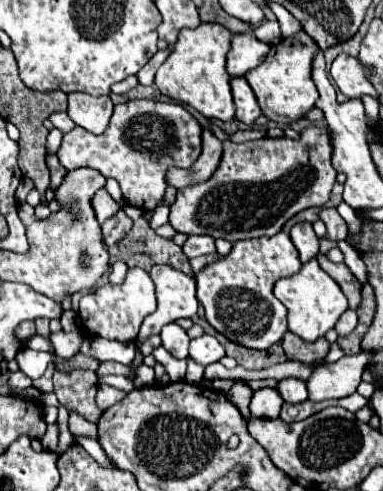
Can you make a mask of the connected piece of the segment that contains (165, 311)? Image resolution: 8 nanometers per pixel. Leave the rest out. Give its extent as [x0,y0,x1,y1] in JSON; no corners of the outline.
[135,265,199,343]

